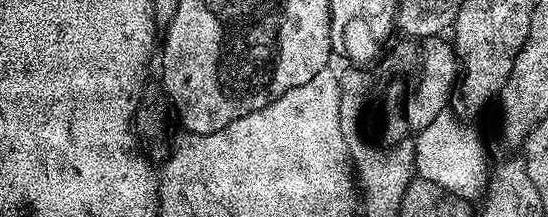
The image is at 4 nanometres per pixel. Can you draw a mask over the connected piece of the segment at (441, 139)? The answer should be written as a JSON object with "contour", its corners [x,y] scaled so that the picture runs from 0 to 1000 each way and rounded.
{"contour":[[[827,521],[794,530],[783,553],[786,567],[770,604],[766,641],[766,806],[768,820],[788,834],[808,885],[830,899],[852,926],[878,903],[891,853],[891,770],[887,788],[887,677],[872,627],[872,604],[856,562],[845,558]]]}

